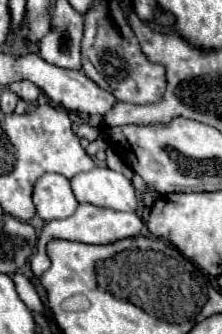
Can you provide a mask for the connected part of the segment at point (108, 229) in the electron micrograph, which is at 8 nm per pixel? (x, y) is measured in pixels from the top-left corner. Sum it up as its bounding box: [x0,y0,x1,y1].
[31,203,143,277]

